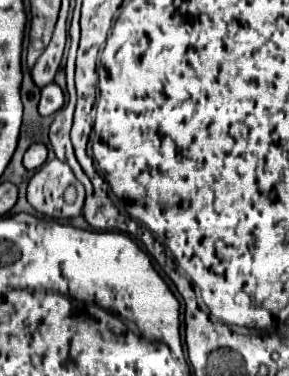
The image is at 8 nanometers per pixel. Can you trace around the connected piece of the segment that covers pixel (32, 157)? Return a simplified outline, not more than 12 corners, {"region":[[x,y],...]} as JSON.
{"region":[[32,143],[24,155],[26,169],[38,169],[48,157],[44,143]]}

